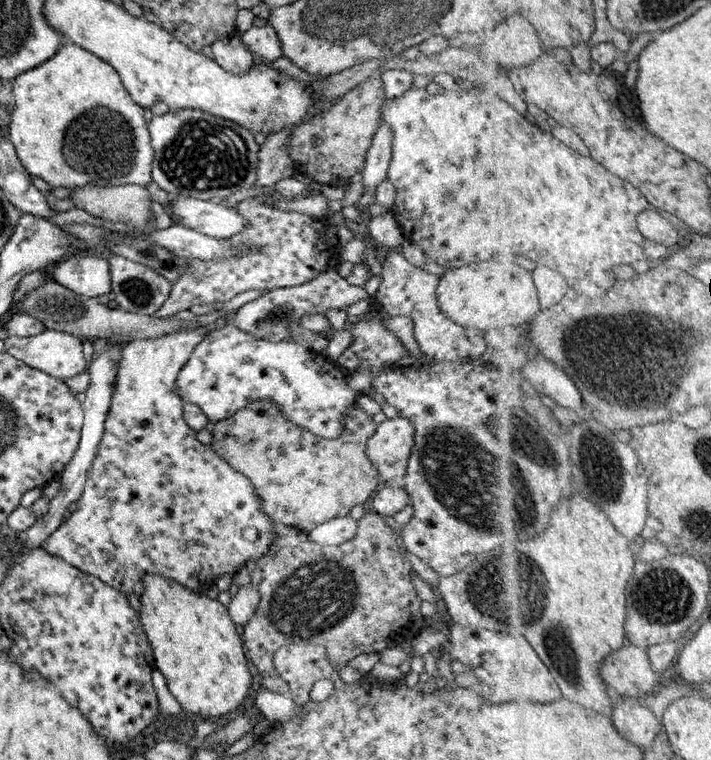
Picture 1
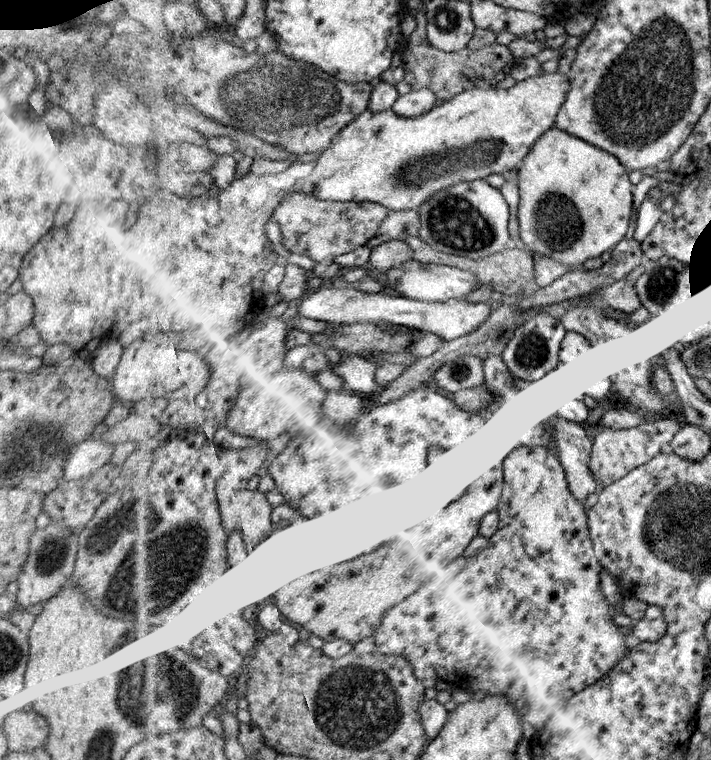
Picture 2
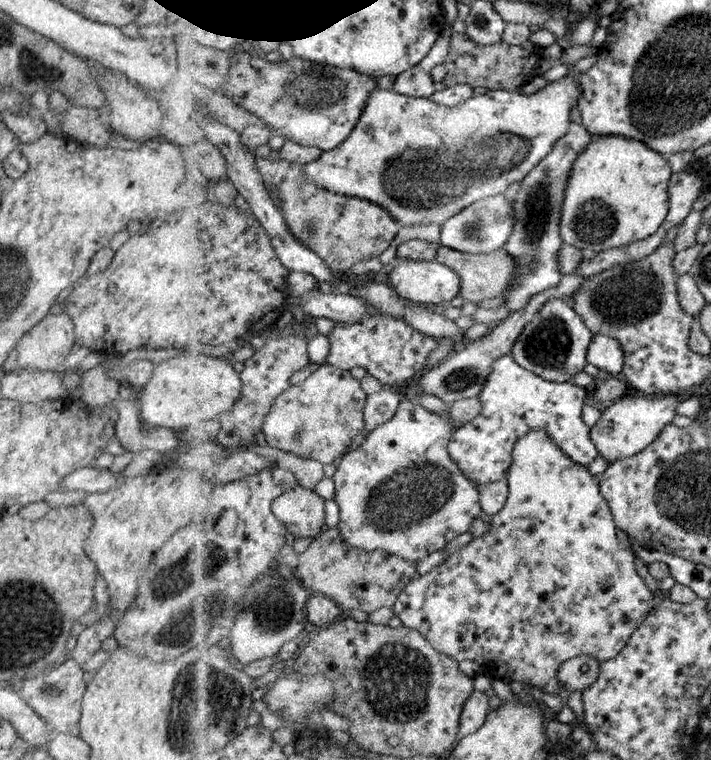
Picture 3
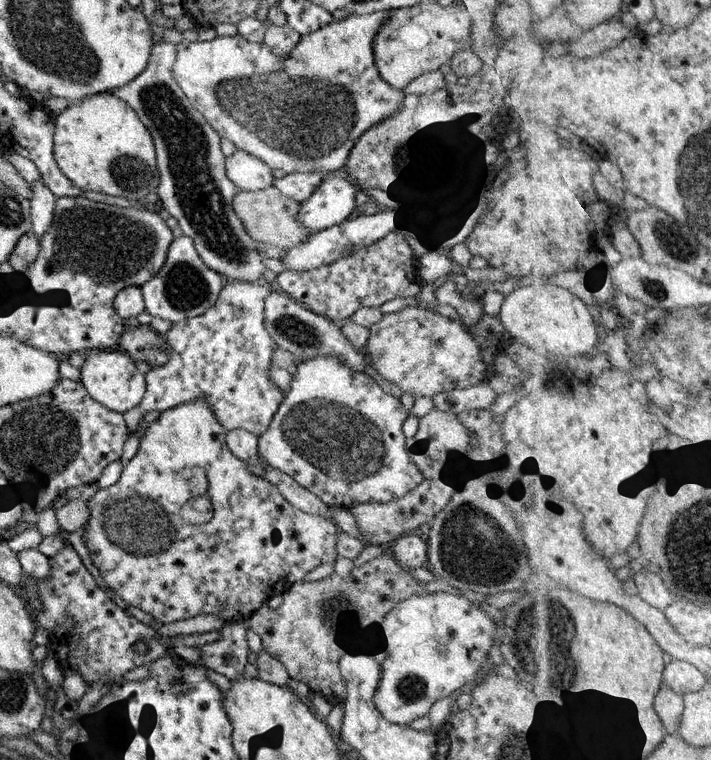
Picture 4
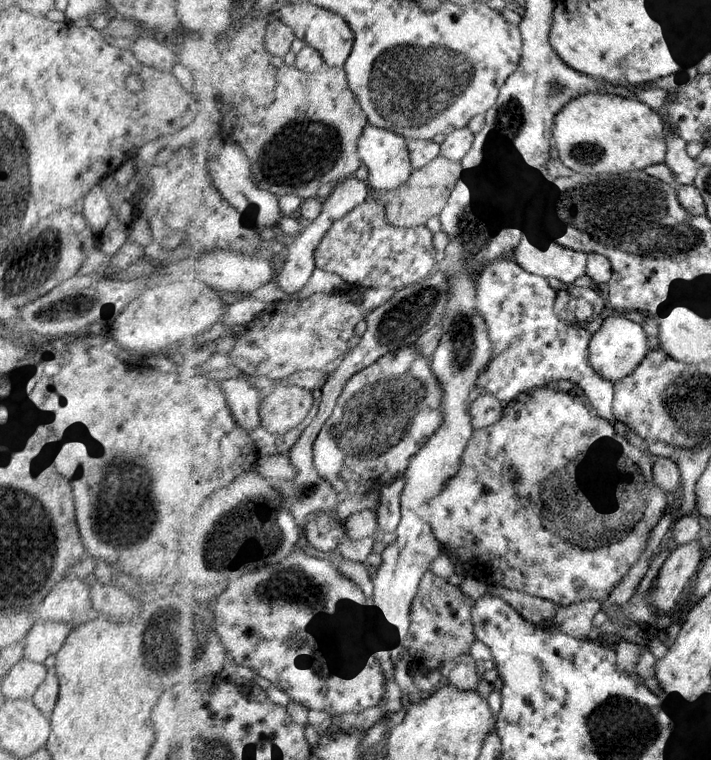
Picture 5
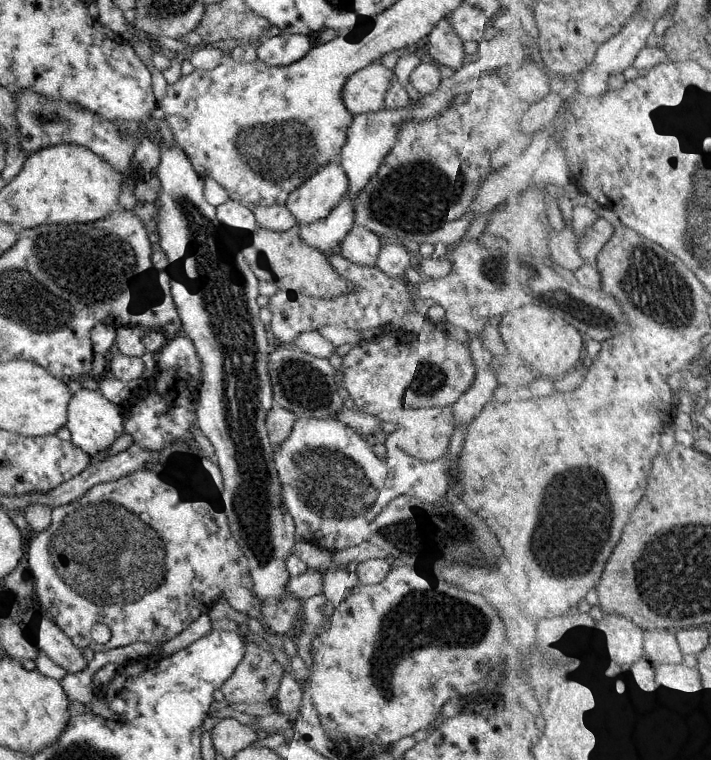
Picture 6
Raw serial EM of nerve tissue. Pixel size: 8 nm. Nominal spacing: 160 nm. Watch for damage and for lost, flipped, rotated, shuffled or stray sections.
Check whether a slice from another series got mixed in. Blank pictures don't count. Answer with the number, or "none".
none

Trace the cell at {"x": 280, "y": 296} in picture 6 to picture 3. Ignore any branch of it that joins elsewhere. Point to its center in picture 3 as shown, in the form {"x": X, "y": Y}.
{"x": 394, "y": 355}

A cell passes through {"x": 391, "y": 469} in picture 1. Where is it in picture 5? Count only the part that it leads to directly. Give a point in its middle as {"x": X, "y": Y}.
{"x": 286, "y": 407}

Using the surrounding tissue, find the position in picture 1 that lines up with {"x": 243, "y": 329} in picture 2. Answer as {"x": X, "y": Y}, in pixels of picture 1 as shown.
{"x": 422, "y": 242}

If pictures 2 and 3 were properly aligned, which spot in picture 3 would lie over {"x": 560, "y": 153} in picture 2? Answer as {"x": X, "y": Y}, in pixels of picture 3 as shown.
{"x": 595, "y": 145}

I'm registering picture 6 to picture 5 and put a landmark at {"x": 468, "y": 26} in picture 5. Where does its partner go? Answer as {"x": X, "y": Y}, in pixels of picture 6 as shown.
{"x": 213, "y": 89}

